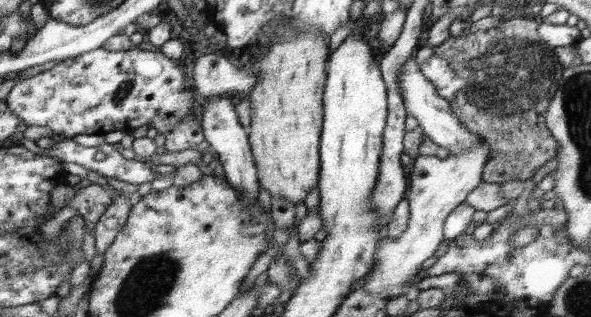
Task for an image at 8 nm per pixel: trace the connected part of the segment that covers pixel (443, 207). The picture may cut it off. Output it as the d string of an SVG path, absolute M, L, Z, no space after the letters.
M483 142L463 150L461 154L449 155L447 158L420 155L411 163L411 185L407 190L410 203L410 221L406 231L400 237L383 239L377 247L374 268L368 274L363 290L373 295L391 300L405 295L407 299L417 299L419 287L411 284L423 261L435 255L439 245L443 243L443 223L454 209L466 201L471 191L478 189L483 182L483 169L486 167L487 151L490 144Z

